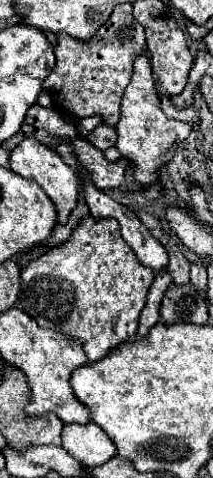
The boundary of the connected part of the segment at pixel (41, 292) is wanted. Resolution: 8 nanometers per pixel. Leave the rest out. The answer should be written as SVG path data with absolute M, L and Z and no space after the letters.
M88 215L74 227L68 241L30 259L22 267L18 303L40 327L72 335L82 343L88 361L98 361L106 357L110 349L136 335L138 317L146 305L146 295L154 277L152 271L146 271L146 267L134 259L134 251L126 247L116 219L94 219Z

